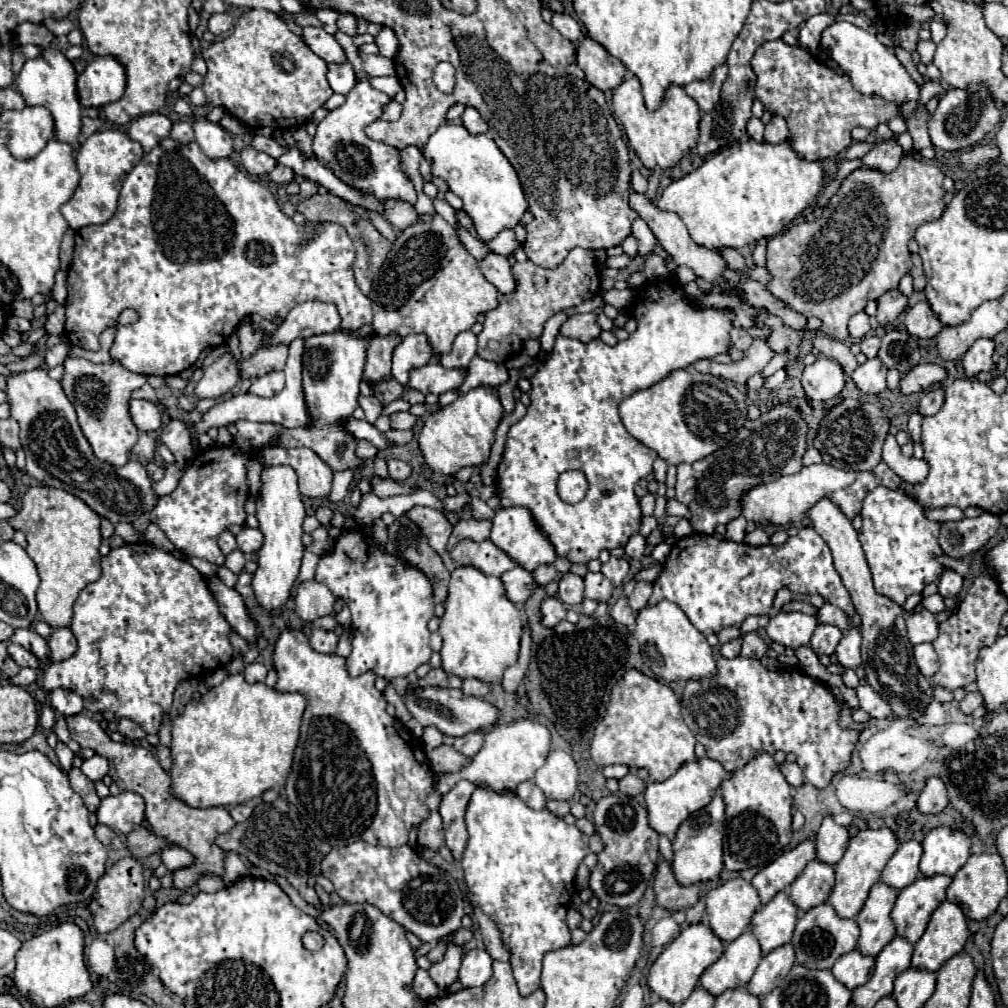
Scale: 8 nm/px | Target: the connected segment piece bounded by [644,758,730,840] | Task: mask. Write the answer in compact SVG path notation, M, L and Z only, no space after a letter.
M700 758L700 760L694 760L694 762L688 762L688 764L680 766L676 770L676 774L670 776L668 780L648 784L646 792L644 792L644 798L646 798L650 828L656 830L660 836L666 836L668 840L674 840L674 836L678 832L678 826L692 812L704 808L712 800L716 788L722 784L724 778L730 778L730 774L722 768L722 764L718 764L716 760L710 760L710 758Z

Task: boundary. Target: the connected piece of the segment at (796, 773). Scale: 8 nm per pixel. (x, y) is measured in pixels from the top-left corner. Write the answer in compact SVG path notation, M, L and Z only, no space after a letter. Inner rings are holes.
M784 762L784 764L780 764L780 770L782 770L782 774L784 774L784 778L786 778L786 782L790 784L790 786L802 786L804 784L804 780L802 780L802 770L800 770L800 766L798 764L794 764L794 762Z

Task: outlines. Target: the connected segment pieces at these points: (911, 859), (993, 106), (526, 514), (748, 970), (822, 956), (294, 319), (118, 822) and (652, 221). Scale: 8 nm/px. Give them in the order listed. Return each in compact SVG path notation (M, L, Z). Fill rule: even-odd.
M916 840L902 842L896 850L896 854L888 860L884 872L882 872L882 882L902 890L906 884L912 884L920 876L920 858L922 858L922 844Z
M970 84L968 88L952 88L942 96L936 112L930 118L932 144L934 148L942 148L942 150L962 150L972 144L978 144L980 140L984 140L988 132L996 128L996 124L1000 122L1000 116L1002 116L1000 104L996 102L996 98L992 96L986 84Z
M514 506L514 508L500 508L492 520L492 534L490 534L490 540L500 548L504 550L510 558L514 558L522 568L534 572L536 566L540 564L552 564L556 560L556 550L554 546L550 544L548 536L540 530L540 526L536 524L532 512L524 506Z
M744 932L726 944L724 954L700 976L700 986L718 996L724 990L746 986L762 960L762 950L752 932Z
M824 902L824 904L810 908L808 912L804 912L804 916L800 916L794 936L792 936L792 944L796 950L796 960L800 964L806 964L808 968L832 968L832 964L842 954L856 948L858 936L860 936L860 928L858 928L856 920L840 918L836 914L836 910L832 908L832 904Z
M312 300L294 306L286 316L286 320L270 336L270 342L290 344L298 336L308 338L312 334L334 332L338 328L340 328L340 316L336 304Z
M120 792L118 796L106 796L100 802L96 816L100 824L128 834L136 830L144 820L144 800L136 792Z
M634 190L630 192L630 208L636 210L636 214L648 224L648 228L654 232L656 240L660 242L660 246L672 256L672 260L674 260L678 266L688 266L688 268L692 268L692 270L696 272L696 276L704 278L706 282L712 282L714 286L718 284L718 278L720 278L722 270L726 270L726 262L724 262L722 256L718 256L716 252L708 250L708 248L704 248L704 246L698 246L698 244L690 238L686 226L682 224L682 220L680 220L676 214L672 214L672 212L662 212L654 202L650 202L650 198L648 198L646 194L634 192Z

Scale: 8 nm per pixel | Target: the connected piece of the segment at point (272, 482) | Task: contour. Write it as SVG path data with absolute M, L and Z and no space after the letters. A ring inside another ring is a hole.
M264 466L260 474L260 490L256 498L256 518L260 522L260 532L264 534L264 544L258 550L258 570L254 572L252 588L258 604L274 614L278 614L290 600L290 590L300 572L300 560L304 554L302 546L302 520L306 516L302 494L298 490L298 478L290 466Z

